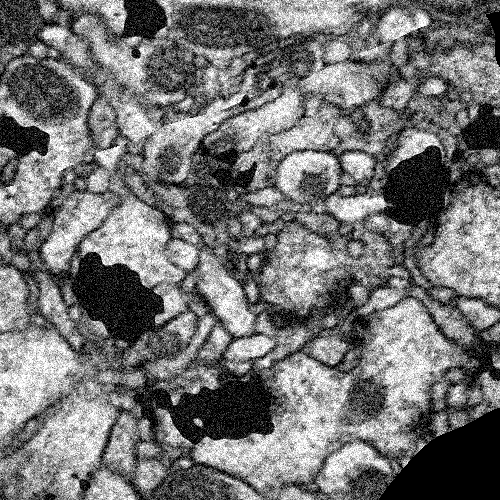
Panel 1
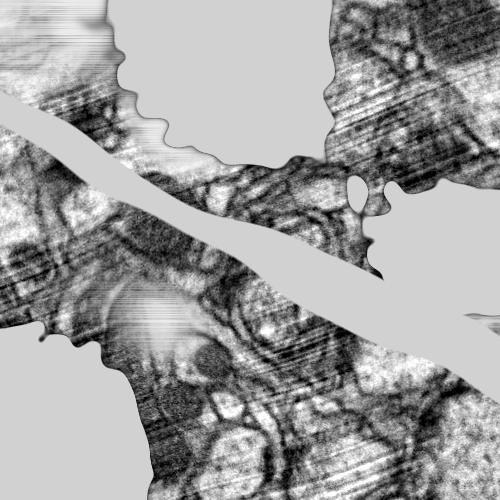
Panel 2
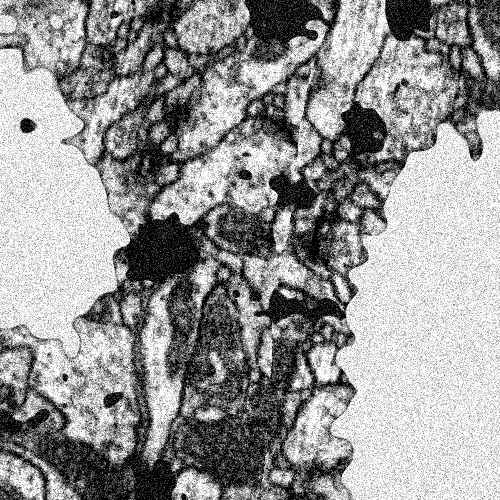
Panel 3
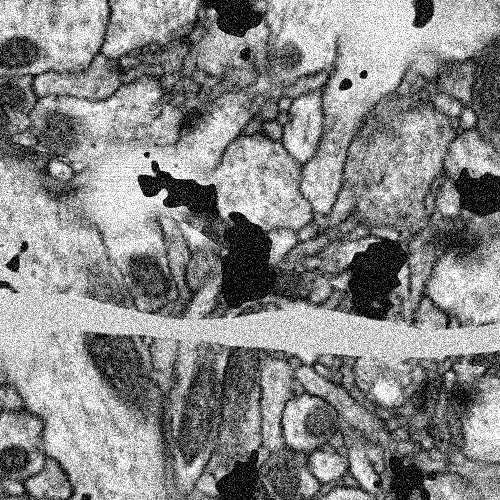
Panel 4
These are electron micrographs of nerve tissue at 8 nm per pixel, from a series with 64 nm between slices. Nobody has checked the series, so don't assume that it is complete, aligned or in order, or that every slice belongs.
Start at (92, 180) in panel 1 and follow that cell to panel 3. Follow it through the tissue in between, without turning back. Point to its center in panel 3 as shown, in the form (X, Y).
(167, 173)

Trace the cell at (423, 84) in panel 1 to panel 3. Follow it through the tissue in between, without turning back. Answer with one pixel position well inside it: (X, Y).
(283, 478)

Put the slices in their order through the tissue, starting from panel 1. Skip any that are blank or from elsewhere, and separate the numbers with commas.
1, 4, 2, 3

